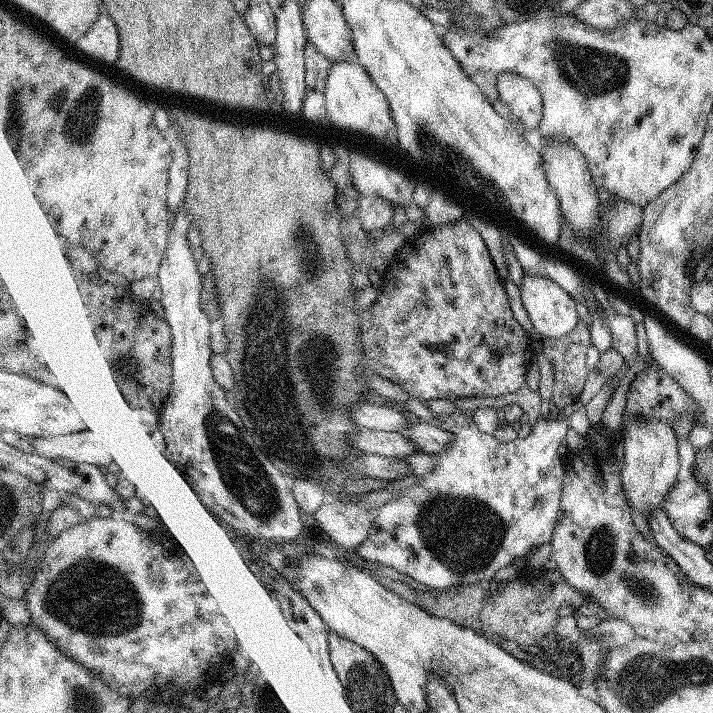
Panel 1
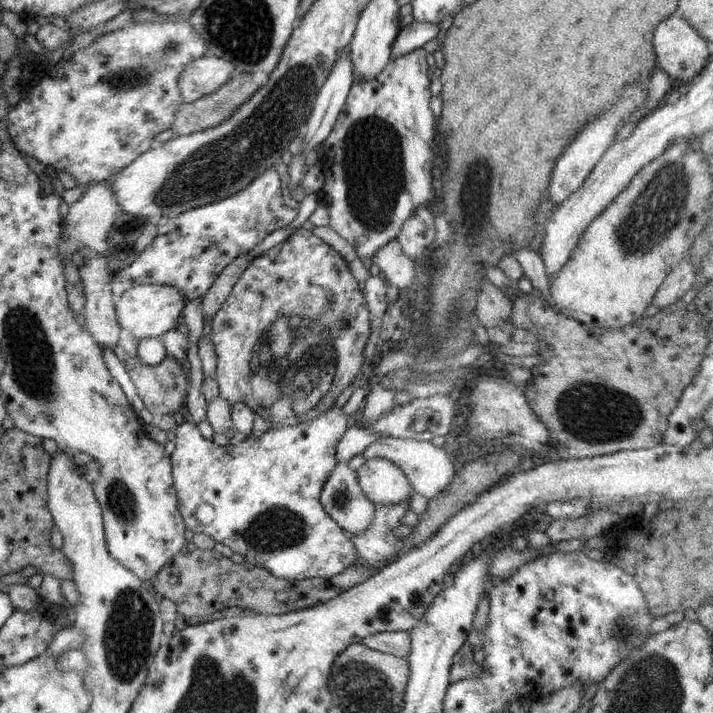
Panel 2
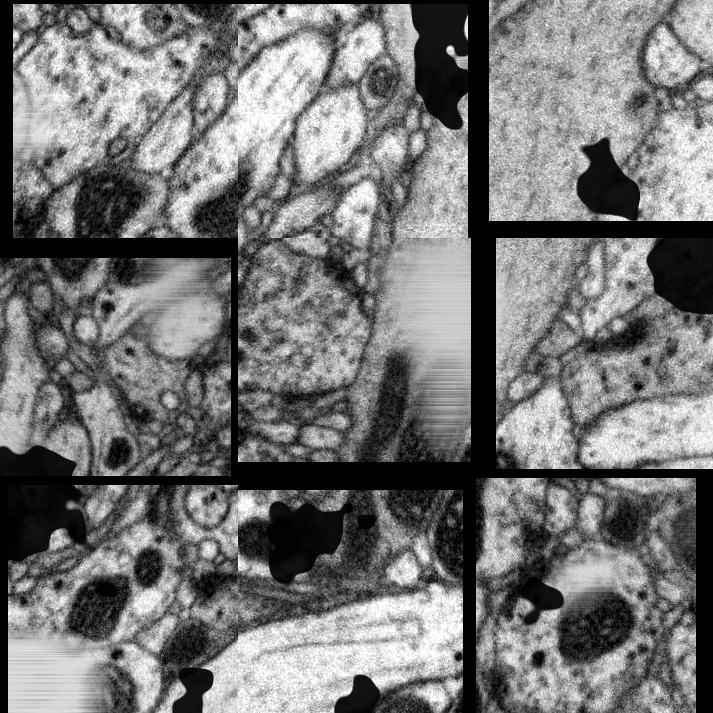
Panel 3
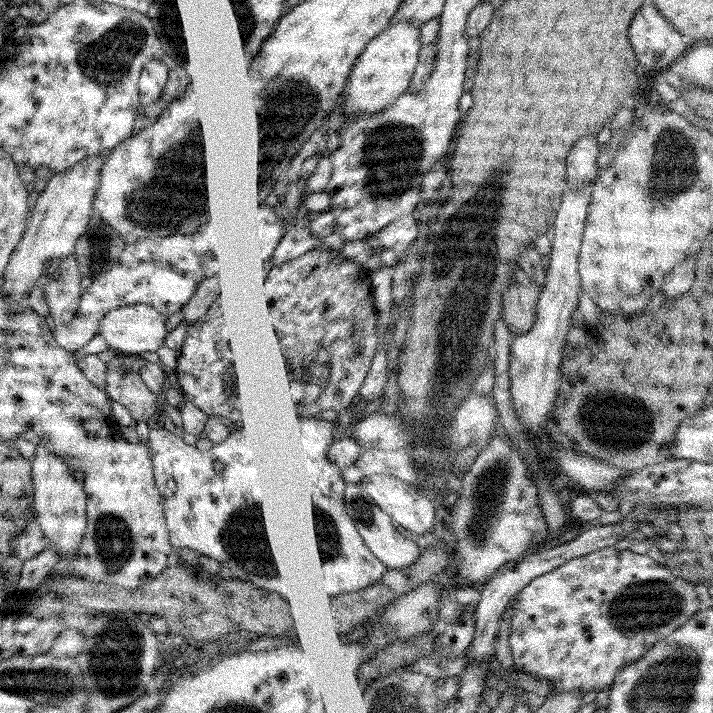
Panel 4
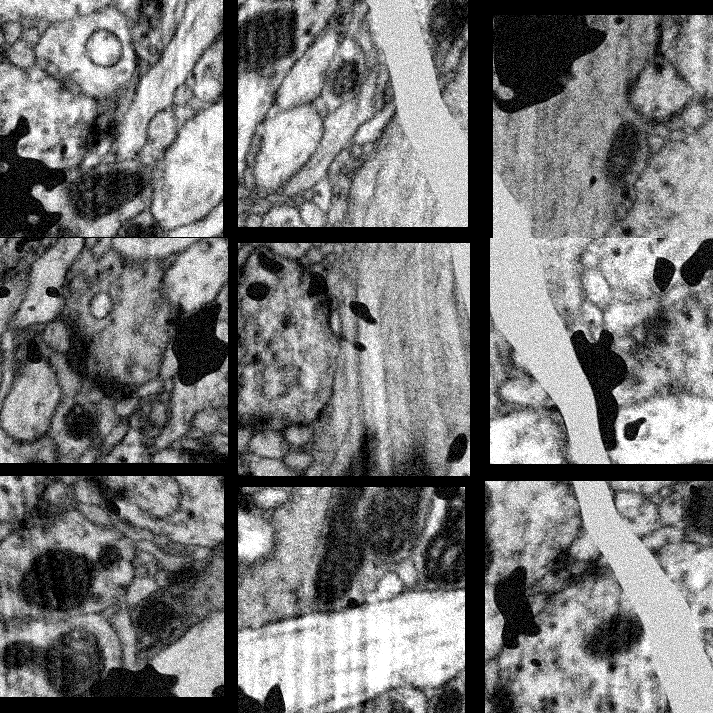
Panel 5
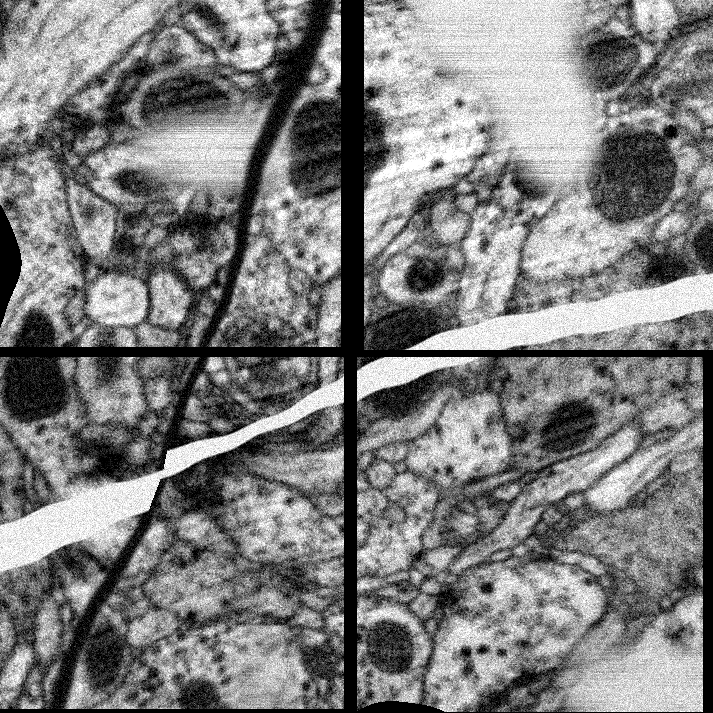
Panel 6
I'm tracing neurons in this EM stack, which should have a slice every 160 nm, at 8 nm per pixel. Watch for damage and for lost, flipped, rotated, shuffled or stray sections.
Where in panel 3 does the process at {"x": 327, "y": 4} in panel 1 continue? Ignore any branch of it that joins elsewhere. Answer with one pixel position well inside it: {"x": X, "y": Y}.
{"x": 368, "y": 42}

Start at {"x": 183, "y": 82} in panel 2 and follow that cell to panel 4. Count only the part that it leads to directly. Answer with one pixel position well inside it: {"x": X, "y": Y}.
{"x": 152, "y": 79}

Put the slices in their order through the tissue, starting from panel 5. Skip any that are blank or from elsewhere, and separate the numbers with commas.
5, 3, 1, 4, 2, 6

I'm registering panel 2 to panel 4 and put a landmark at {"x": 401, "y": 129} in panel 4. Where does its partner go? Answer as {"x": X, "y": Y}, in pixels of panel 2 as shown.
{"x": 379, "y": 133}

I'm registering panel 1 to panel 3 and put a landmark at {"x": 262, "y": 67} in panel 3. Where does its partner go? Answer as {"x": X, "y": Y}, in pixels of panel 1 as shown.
{"x": 437, "y": 73}

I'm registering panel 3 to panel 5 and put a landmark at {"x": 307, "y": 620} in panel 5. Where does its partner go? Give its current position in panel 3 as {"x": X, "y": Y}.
{"x": 332, "y": 620}

